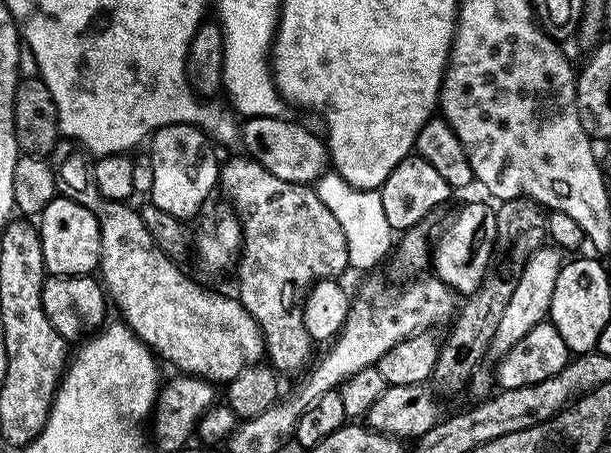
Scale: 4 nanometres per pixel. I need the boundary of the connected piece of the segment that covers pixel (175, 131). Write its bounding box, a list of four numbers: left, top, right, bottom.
[150,122,221,220]

